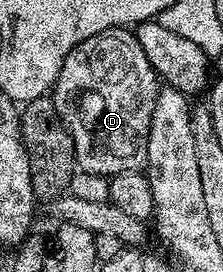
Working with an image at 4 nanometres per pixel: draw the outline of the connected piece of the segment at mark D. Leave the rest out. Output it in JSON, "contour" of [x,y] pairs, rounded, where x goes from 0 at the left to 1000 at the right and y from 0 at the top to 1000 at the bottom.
{"contour":[[[583,99],[453,110],[453,125],[417,125],[417,140],[381,140],[381,154],[327,169],[327,184],[309,184],[309,199],[274,243],[274,272],[256,287],[256,301],[238,327],[238,364],[247,371],[247,401],[274,434],[274,449],[309,478],[309,493],[327,507],[336,599],[372,632],[395,632],[422,647],[471,647],[493,654],[547,632],[628,629],[628,621],[655,607],[659,526],[668,522],[668,449],[686,449],[686,397],[713,357],[717,320],[722,298],[713,283],[695,276],[695,261],[668,243],[668,213],[650,213],[650,184],[632,184],[632,154],[614,154],[605,121]]]}

